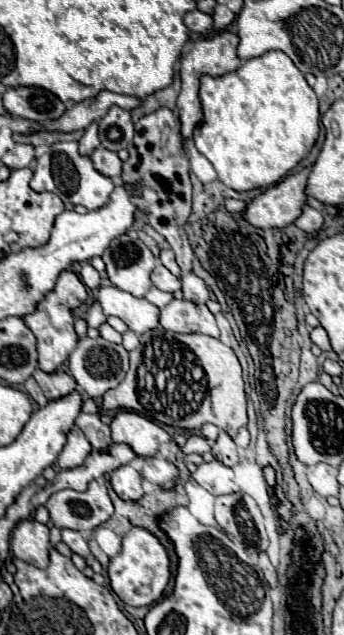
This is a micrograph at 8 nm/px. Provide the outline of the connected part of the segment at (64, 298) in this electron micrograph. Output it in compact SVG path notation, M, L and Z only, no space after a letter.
M72 272L62 274L62 278L58 278L58 286L46 294L46 298L38 304L38 310L34 314L30 314L30 318L24 318L24 322L30 326L30 330L34 330L34 336L38 340L38 362L40 362L40 370L44 372L56 372L70 356L70 352L76 348L78 344L78 334L74 332L74 314L72 310L76 306L80 306L86 298L86 288L80 282L80 278Z

